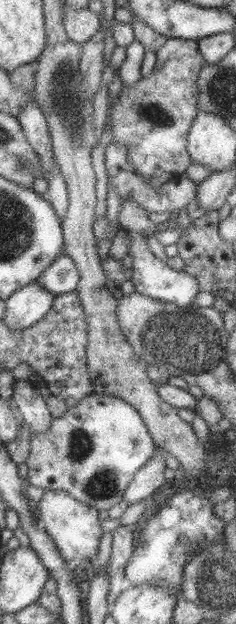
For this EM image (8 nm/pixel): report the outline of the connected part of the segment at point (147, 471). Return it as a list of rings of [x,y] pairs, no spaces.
[[[155,454],[155,458],[151,458],[151,462],[143,466],[142,470],[135,475],[131,487],[127,489],[123,500],[128,505],[136,504],[147,496],[153,496],[153,493],[159,491],[159,488],[165,485],[168,474],[167,462],[161,454]]]

